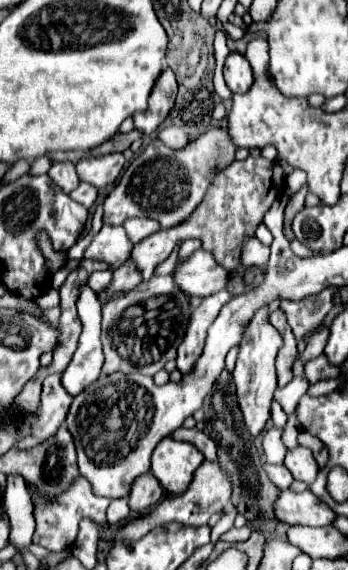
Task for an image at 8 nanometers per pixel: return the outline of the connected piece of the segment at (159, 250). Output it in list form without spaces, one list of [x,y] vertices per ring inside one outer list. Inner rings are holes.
[[[248,156],[246,160],[234,160],[210,184],[204,200],[198,204],[192,216],[188,216],[190,220],[184,220],[184,224],[178,224],[176,228],[158,230],[140,244],[134,244],[132,260],[138,264],[142,278],[150,280],[154,266],[166,260],[172,254],[172,250],[184,240],[200,240],[202,250],[212,252],[218,264],[222,264],[230,272],[238,270],[242,266],[240,244],[244,244],[244,236],[254,236],[256,228],[264,220],[264,214],[278,198],[280,188],[284,188],[284,180],[286,180],[286,172],[278,162],[268,162],[264,158],[254,158],[254,156]]]

